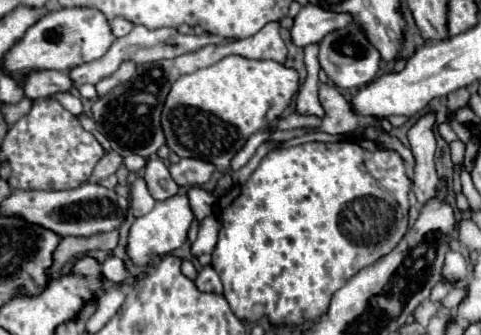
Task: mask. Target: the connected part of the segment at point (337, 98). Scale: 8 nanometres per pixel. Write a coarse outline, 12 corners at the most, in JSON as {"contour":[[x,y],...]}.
{"contour":[[319,85],[325,119],[317,131],[343,135],[360,126],[380,126],[374,117],[351,113],[343,95]]}

